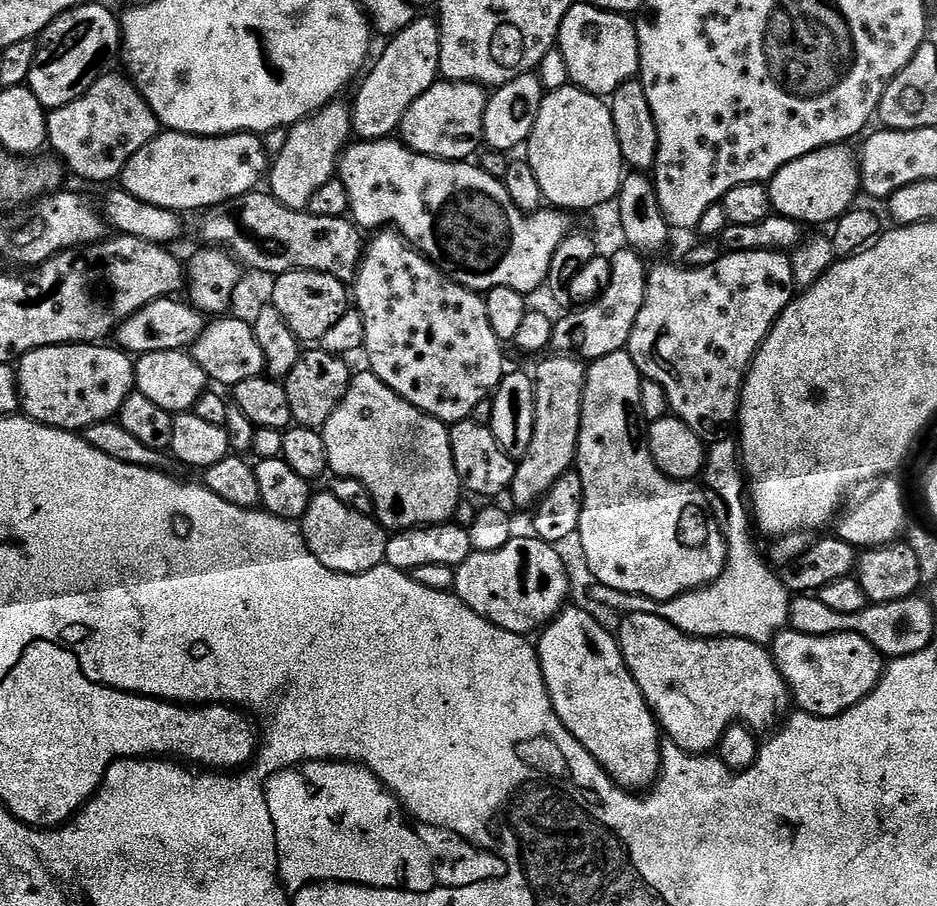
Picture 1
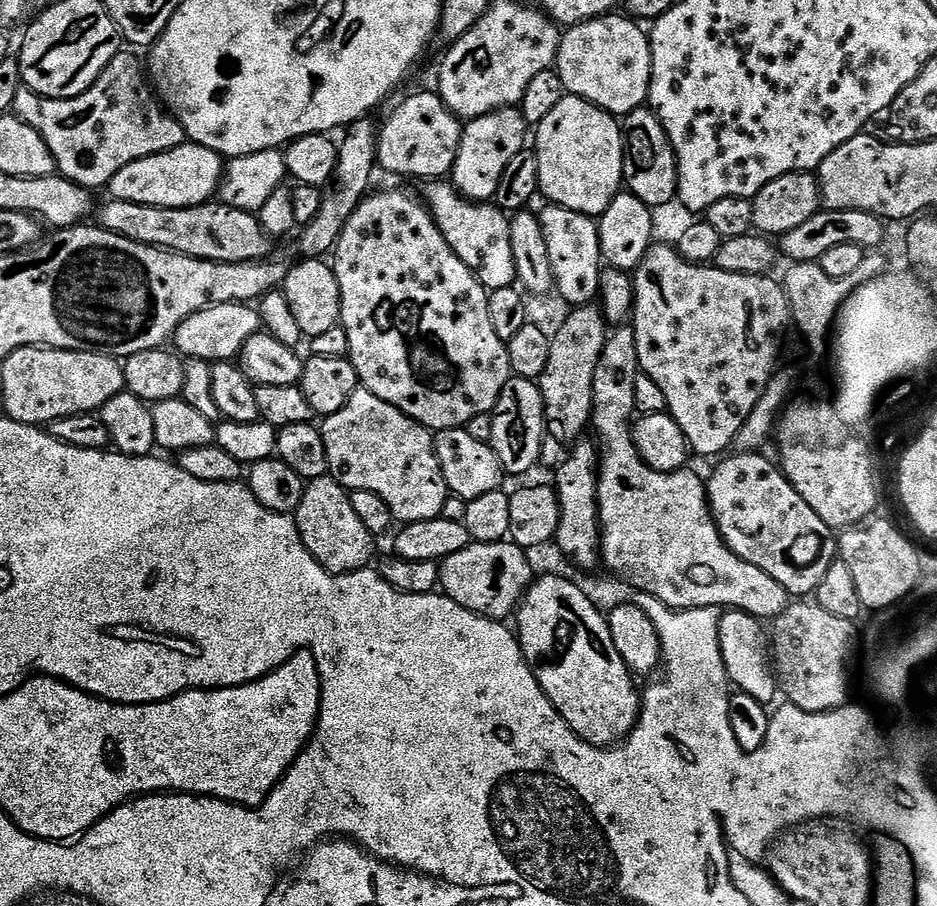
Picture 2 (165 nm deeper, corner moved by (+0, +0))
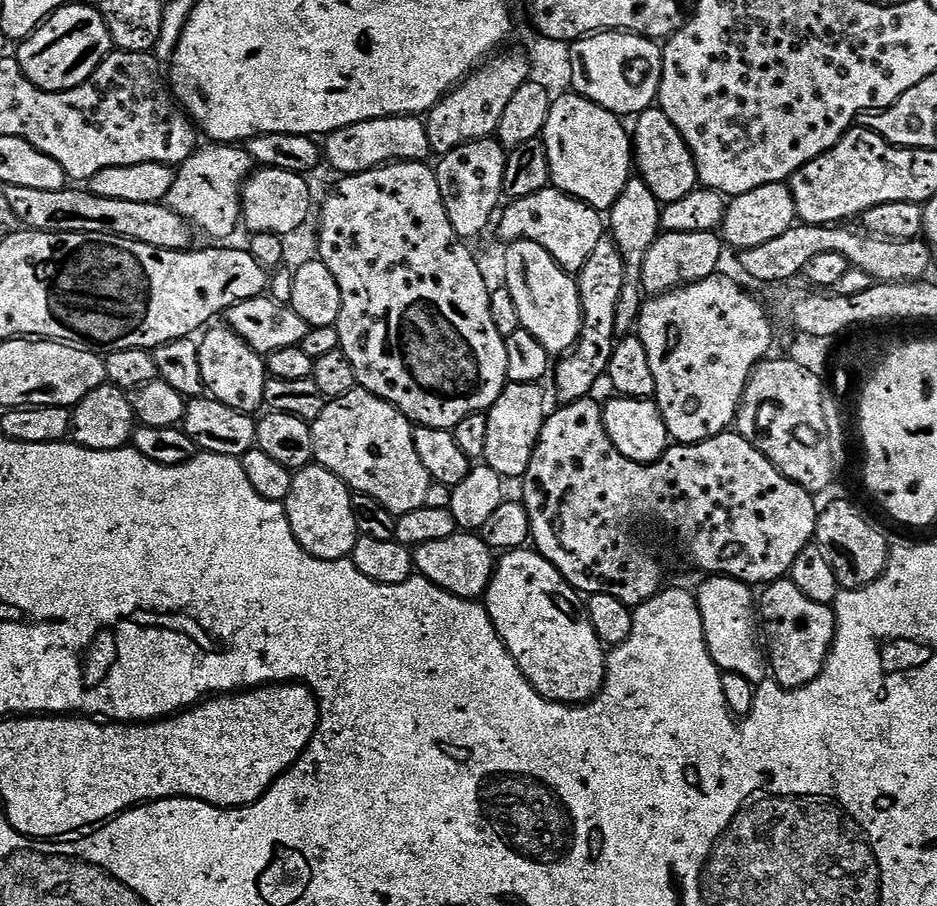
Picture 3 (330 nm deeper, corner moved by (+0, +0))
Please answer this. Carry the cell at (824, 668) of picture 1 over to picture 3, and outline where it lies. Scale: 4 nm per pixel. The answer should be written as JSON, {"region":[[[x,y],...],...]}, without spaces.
{"region":[[[791,578],[773,580],[758,596],[758,616],[762,621],[762,636],[766,641],[766,659],[771,679],[783,688],[801,688],[824,669],[836,638],[836,614],[829,605],[810,602]]]}

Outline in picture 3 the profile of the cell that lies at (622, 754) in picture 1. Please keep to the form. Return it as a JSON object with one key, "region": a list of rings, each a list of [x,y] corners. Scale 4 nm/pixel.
{"region":[[[527,547],[503,553],[488,584],[486,607],[500,640],[539,696],[545,696],[554,704],[583,706],[600,695],[604,675],[608,672],[605,645],[601,644],[588,618],[588,609],[581,593],[569,584],[568,579],[545,556]]]}

